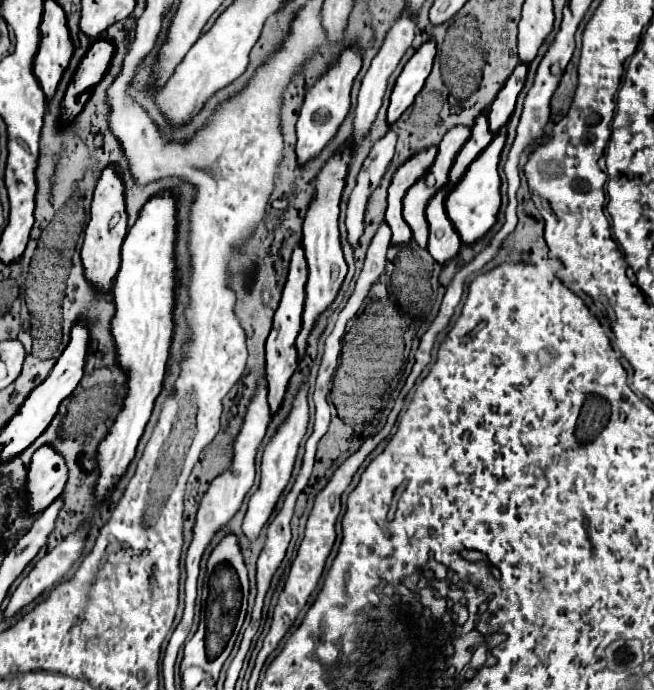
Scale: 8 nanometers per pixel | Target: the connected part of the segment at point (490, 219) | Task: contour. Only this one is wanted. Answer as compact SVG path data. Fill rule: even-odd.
M501 128L491 144L479 154L479 158L475 158L475 162L467 168L467 172L463 174L463 178L455 184L453 192L449 192L447 200L445 200L445 210L447 210L447 216L451 218L451 222L455 224L459 236L461 236L461 242L465 244L473 244L477 242L481 236L485 236L491 226L495 224L497 220L497 212L499 212L499 206L501 206L501 194L499 194L499 186L501 186L501 178L497 174L497 164L499 164L499 154L501 154L501 148L505 144L505 128Z

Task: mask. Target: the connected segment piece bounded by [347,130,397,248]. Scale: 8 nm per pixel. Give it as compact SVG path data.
M389 130L383 138L379 138L373 148L369 150L369 156L365 158L361 172L357 176L357 186L353 188L349 196L347 206L347 232L349 232L349 244L355 248L361 234L363 234L363 218L365 218L365 206L371 196L371 192L379 186L393 154L395 154L395 142L397 134Z

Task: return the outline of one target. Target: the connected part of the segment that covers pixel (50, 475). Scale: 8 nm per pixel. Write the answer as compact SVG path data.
M41 446L29 464L25 482L25 506L23 512L37 516L53 500L59 498L67 482L67 466L61 454L51 446Z

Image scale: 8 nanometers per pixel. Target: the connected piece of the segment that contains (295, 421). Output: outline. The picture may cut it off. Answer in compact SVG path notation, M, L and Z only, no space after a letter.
M305 382L299 386L299 392L293 400L293 408L289 412L289 416L281 422L281 426L277 428L277 432L273 434L273 438L265 444L263 448L263 458L261 458L261 486L259 490L249 498L249 508L247 508L247 514L245 514L245 520L243 520L243 532L247 538L255 540L261 532L261 528L267 524L281 492L285 490L289 478L291 478L291 472L293 472L293 464L295 464L295 456L297 456L297 450L299 450L299 442L303 440L305 436L305 430L307 430L307 420L309 420L309 406L307 406L307 386Z

